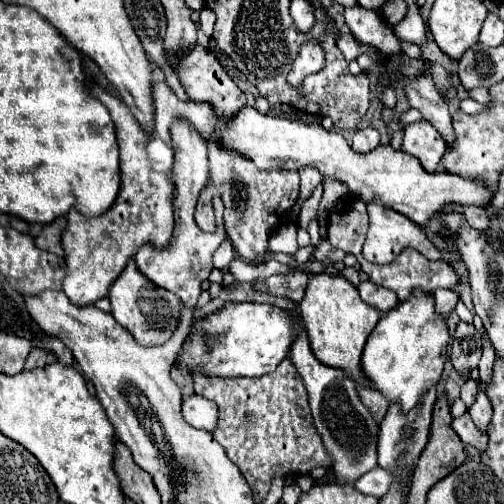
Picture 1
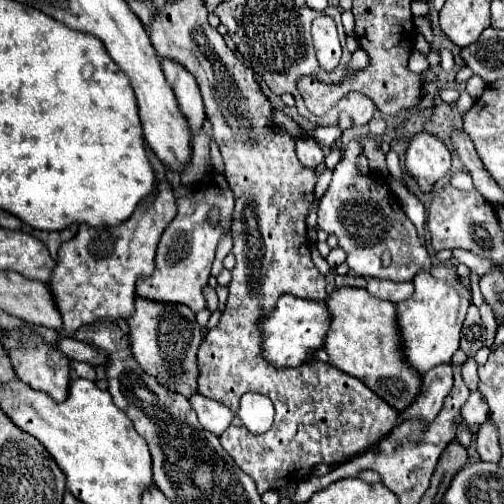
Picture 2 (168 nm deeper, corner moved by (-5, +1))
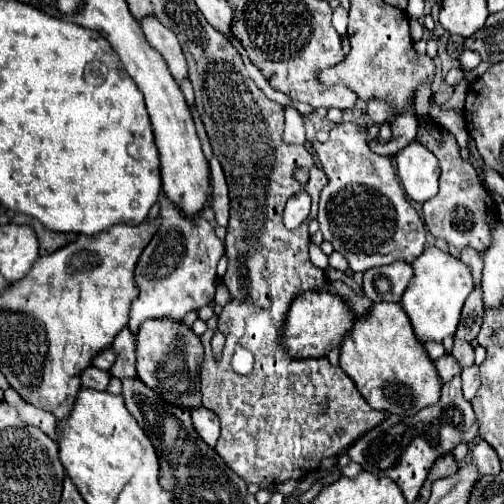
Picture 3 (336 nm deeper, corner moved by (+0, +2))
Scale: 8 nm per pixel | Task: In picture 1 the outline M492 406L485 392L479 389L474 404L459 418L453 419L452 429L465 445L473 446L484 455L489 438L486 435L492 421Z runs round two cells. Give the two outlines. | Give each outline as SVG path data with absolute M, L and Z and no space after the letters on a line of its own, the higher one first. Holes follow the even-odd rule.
M479 389L474 404L470 406L468 411L471 414L476 428L478 428L480 432L486 434L488 427L491 425L493 411L492 406L483 390Z
M469 411L459 418L453 419L452 429L455 430L463 444L473 446L482 455L484 455L484 451L487 451L489 438L476 428Z

